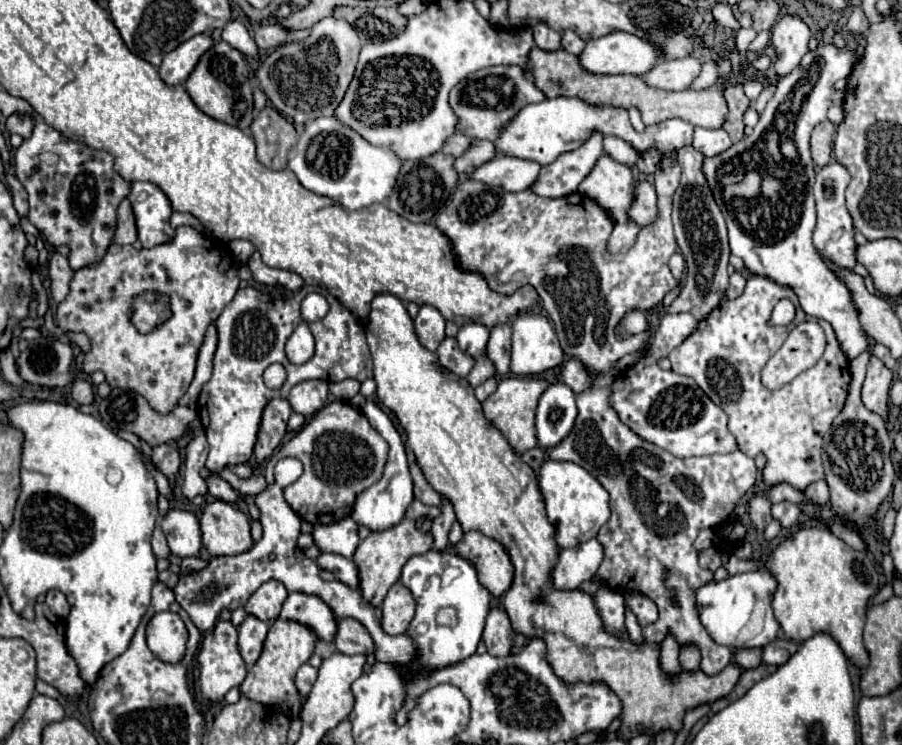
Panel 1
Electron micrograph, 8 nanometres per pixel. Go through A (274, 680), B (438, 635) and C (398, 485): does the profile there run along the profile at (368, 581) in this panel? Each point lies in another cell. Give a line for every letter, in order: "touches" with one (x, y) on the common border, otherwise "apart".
A: apart
B: touches (410, 558)
C: touches (397, 523)

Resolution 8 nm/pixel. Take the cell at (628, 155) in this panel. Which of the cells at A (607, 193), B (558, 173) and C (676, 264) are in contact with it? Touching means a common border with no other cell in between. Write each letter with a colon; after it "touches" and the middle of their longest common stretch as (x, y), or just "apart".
A: touches (617, 161)
B: touches (603, 147)
C: apart

